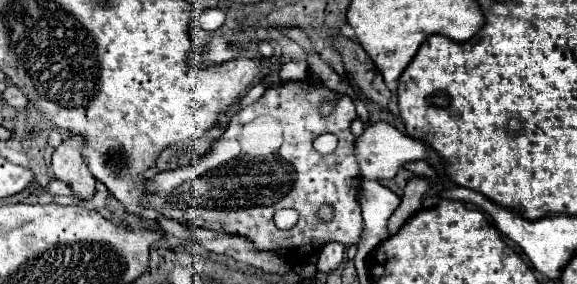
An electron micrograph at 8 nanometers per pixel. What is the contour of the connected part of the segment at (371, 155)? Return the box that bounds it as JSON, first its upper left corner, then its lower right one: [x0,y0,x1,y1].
[356,122,426,180]

